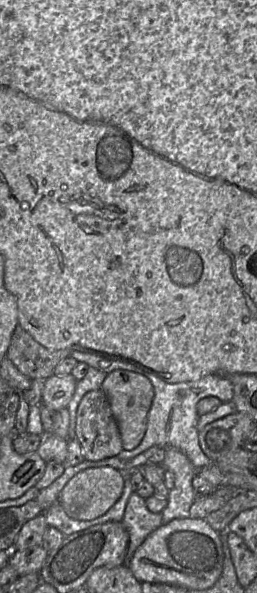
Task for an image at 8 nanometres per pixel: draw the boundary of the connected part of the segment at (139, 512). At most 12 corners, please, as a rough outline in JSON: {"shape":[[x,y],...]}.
{"shape":[[132,492],[121,523],[129,534],[129,560],[145,539],[163,525]]}

